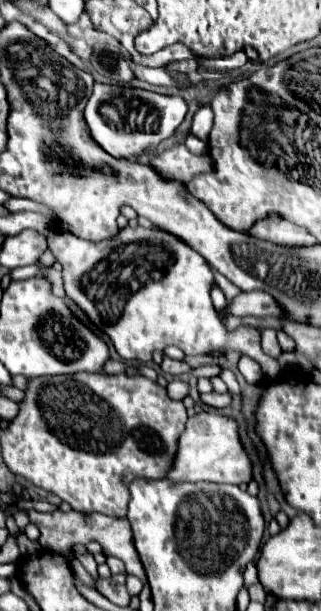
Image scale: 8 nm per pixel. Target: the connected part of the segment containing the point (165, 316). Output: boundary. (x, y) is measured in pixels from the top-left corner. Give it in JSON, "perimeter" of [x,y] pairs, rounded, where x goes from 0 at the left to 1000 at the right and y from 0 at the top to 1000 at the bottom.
{"perimeter":[[[389,370],[352,390],[315,396],[252,393],[227,383],[159,383],[153,409],[171,426],[196,435],[196,458],[209,488],[240,494],[296,527],[308,540],[321,540],[352,566],[364,570],[383,589],[433,589],[464,592],[483,573],[508,573],[533,563],[558,566],[583,583],[676,576],[676,573],[738,573],[763,583],[782,583],[819,599],[819,612],[838,619],[863,619],[875,599],[857,586],[838,586],[813,573],[813,540],[773,532],[751,532],[732,540],[707,540],[695,524],[676,517],[657,491],[657,471],[670,468],[670,455],[657,435],[639,429],[626,416],[614,416],[576,396],[558,396],[551,386],[502,376],[502,373],[445,373],[445,370]]]}

